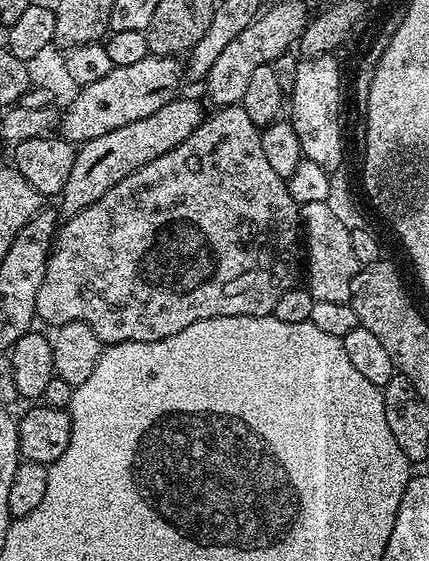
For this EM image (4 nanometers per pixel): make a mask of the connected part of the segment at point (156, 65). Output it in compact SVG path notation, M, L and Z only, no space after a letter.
M150 54L131 66L113 67L111 74L99 78L99 82L78 87L77 97L66 106L65 112L63 108L60 113L60 135L80 146L91 138L119 130L119 126L127 126L127 122L139 122L139 118L155 114L159 106L167 106L167 102L175 99L178 95L177 87L183 84L183 68L177 63L174 57Z

